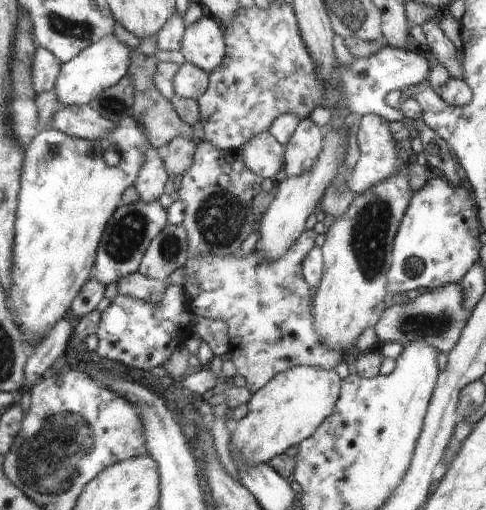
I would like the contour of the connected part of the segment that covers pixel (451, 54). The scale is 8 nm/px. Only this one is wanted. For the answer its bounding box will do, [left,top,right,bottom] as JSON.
[421,18,464,81]

